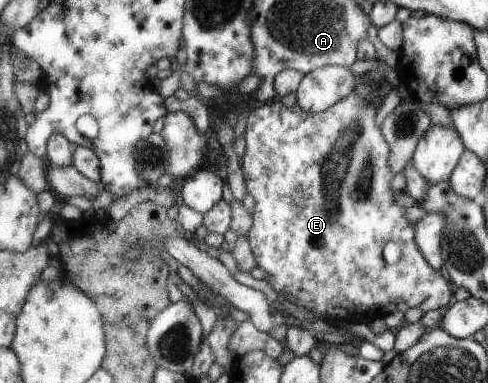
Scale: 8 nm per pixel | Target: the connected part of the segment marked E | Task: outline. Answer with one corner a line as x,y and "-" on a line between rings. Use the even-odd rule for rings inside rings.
352,91
349,93
348,96
343,97
341,100
338,100
336,104
331,105
328,109
325,109
324,112
318,112
315,114
306,113
305,111
302,111
296,104
291,105
290,107
283,106
281,102
278,100
278,97
272,99
272,101
268,101
268,103
264,103
263,105
259,105
258,108
252,109
253,111
250,111
245,124
245,132
243,134
245,139
245,152
242,155
242,157
239,157
239,165
241,169
241,173
243,175
243,181
245,185
245,193
248,193
248,195
251,195
253,197
253,211
252,211
252,223
250,226
250,229
247,231
247,234
245,235
247,240
249,241
249,247
251,249
252,257
254,261
257,263
257,267
260,267
260,269
264,270
264,273
268,275
268,279
266,279
266,283
272,287
272,283
274,283
274,291
276,293
281,293
282,297
286,298
286,301
294,303
294,305
297,305
298,307
305,307
306,309
309,309
312,311
314,317
314,322
317,319
322,319
323,321
331,322
332,320
340,320
343,322
347,321
356,321
356,322
366,322
370,323
373,319
376,318
382,318
387,313
390,313
392,311
406,311
406,309
410,309
410,307
418,307
422,313
426,313
426,311
430,311
430,309
437,309
442,312
442,307
446,307
446,303
448,303
448,299
450,299
450,295
452,295
452,285
436,271
436,269
433,268
425,260
425,257
421,254
421,250
418,249
417,245
414,243
413,240
413,225
412,222
406,221
404,217
402,217
403,209
400,209
394,201
392,201
392,197
390,197
390,177
392,177
392,172
390,171
389,165
388,165
388,159
389,159
389,145
385,142
385,138
382,137
382,132
376,125
374,125
374,114
376,113
376,108
373,106
370,106
367,102
364,102
361,98
357,96
357,94
-
389,241
392,241
394,245
398,245
400,248
401,254
400,257
398,257
398,261
394,261
394,263
386,263
384,261
384,257
382,257
382,249
384,249
384,245
388,243

